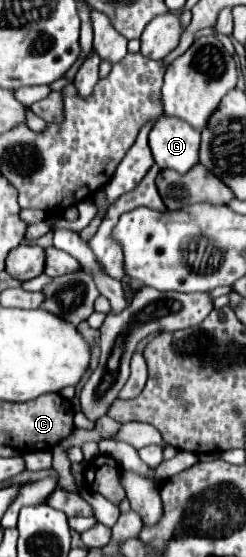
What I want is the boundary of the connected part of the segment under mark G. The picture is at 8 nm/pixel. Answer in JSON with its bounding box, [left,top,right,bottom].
[150,117,200,173]

